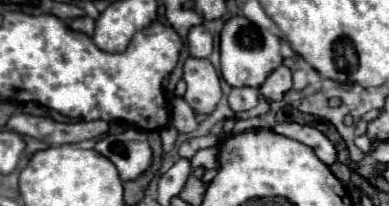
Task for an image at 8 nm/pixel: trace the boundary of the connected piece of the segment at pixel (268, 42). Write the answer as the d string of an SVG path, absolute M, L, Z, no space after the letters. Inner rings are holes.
M233 16L221 32L221 72L229 86L259 88L273 70L283 64L281 40L267 28L261 28L245 16Z

